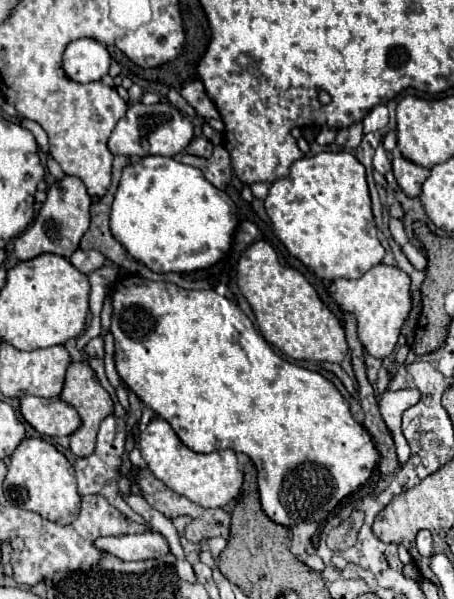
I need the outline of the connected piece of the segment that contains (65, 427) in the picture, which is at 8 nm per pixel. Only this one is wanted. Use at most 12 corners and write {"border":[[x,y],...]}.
{"border":[[23,396],[21,416],[45,436],[71,436],[75,408],[55,398]]}

